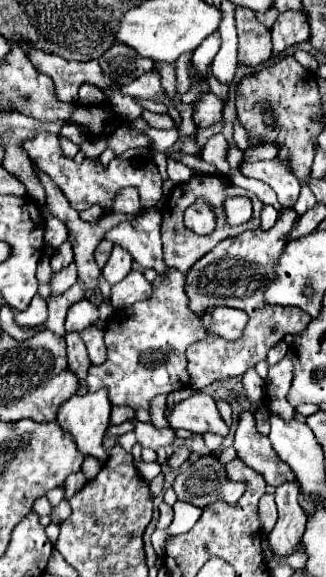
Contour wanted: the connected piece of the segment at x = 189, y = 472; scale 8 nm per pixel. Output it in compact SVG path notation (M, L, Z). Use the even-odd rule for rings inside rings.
M208 454L186 466L176 476L174 492L178 494L178 500L200 504L200 508L216 500L224 500L234 506L246 492L246 482L230 480L218 456Z

